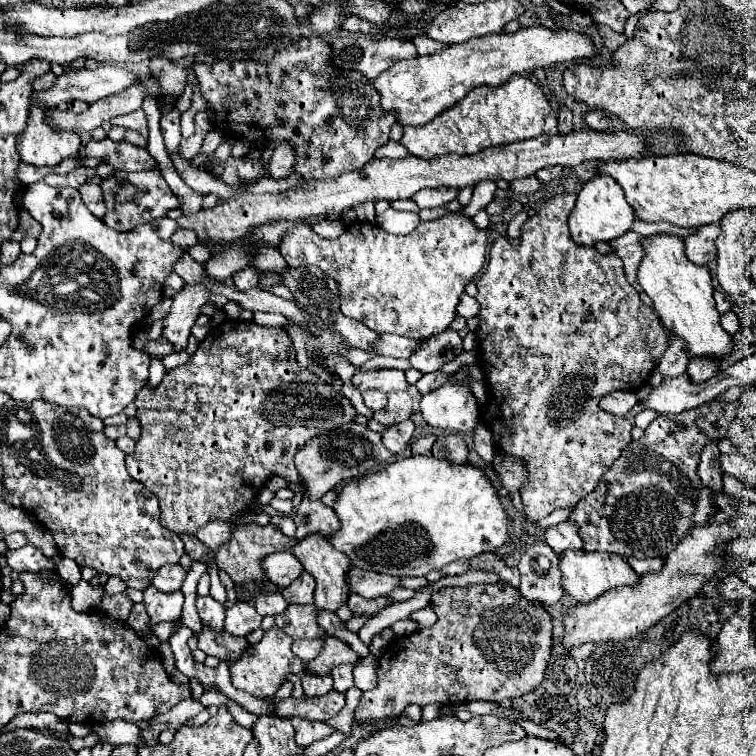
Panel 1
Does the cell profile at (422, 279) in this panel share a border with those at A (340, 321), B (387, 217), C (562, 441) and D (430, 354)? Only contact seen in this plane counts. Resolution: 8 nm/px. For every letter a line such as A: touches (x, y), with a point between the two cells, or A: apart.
A: touches (358, 321)
B: touches (395, 233)
C: touches (483, 267)
D: touches (435, 334)

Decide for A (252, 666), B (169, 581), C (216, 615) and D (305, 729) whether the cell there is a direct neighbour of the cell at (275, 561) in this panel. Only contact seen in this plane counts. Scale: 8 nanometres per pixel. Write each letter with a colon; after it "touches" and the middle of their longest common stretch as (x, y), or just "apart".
A: apart
B: apart
C: apart
D: apart

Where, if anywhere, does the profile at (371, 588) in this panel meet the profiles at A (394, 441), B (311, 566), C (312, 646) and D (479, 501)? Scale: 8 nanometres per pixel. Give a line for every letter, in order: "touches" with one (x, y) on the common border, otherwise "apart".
A: apart
B: touches (346, 579)
C: apart
D: touches (375, 571)

